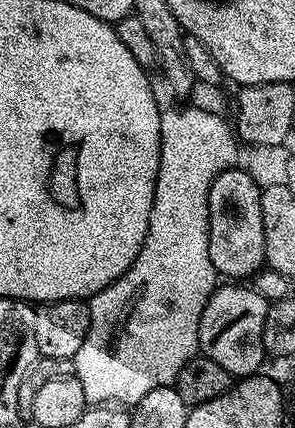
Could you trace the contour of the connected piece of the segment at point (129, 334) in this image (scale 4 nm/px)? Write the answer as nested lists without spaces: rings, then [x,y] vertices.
[[[165,108],[161,114],[161,157],[159,158],[159,174],[155,182],[155,198],[153,199],[153,209],[149,219],[149,229],[147,238],[135,258],[135,262],[125,273],[117,279],[114,284],[108,284],[102,292],[96,292],[95,295],[88,297],[89,313],[91,314],[91,327],[87,330],[87,338],[83,338],[83,346],[72,358],[73,375],[79,378],[79,383],[83,385],[83,394],[90,405],[109,404],[112,402],[117,406],[132,406],[143,398],[143,394],[151,394],[159,386],[170,386],[176,381],[177,375],[183,370],[183,366],[188,360],[198,355],[199,345],[197,342],[197,331],[201,315],[205,309],[205,304],[209,301],[209,295],[212,294],[215,287],[215,273],[213,263],[209,257],[209,191],[211,182],[219,174],[223,174],[229,168],[238,163],[237,148],[239,141],[235,135],[234,129],[221,116],[216,116],[213,112],[208,112],[205,108]]]

